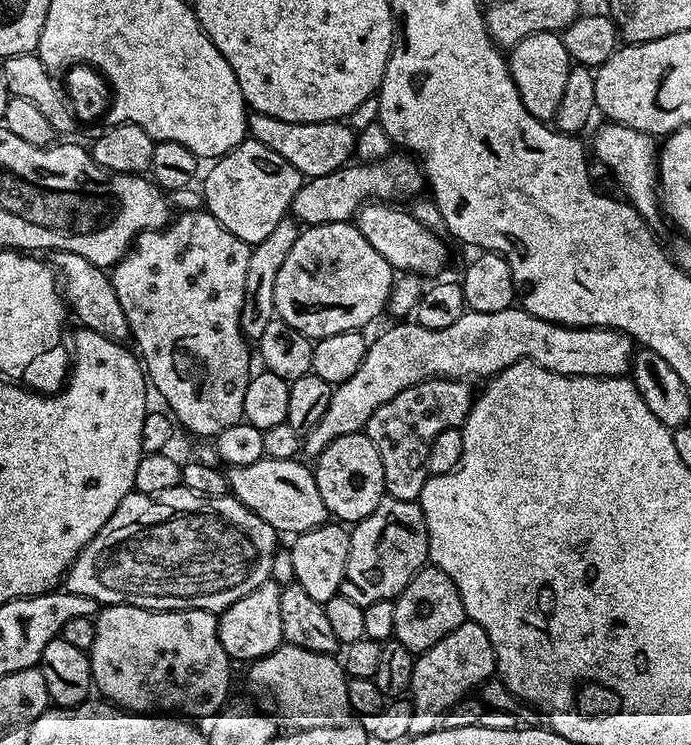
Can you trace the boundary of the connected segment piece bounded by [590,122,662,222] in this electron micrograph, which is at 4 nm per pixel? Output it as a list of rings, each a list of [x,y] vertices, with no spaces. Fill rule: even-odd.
[[[611,122],[601,123],[601,128],[597,130],[596,137],[593,138],[592,144],[590,140],[590,152],[593,157],[597,156],[610,171],[616,175],[616,180],[620,183],[620,188],[623,199],[632,207],[638,210],[638,214],[644,217],[645,220],[655,221],[655,216],[658,217],[662,212],[662,201],[658,191],[658,144],[653,137],[649,136],[647,132],[639,132],[630,126],[622,126],[621,124],[614,124]]]

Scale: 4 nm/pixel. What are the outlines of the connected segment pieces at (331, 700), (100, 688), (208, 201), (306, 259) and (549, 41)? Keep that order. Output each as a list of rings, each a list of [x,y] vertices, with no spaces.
[[[283,643],[262,659],[251,661],[247,668],[253,690],[261,692],[286,719],[293,720],[297,729],[349,723],[349,677],[345,676],[344,665],[335,655],[318,654]]]
[[[110,604],[101,607],[94,619],[94,646],[88,661],[95,691],[112,703],[109,705],[133,714],[171,714],[177,718],[211,718],[225,707],[230,658],[218,638],[217,613],[201,608],[159,612],[129,604]]]
[[[245,138],[234,150],[219,157],[211,165],[202,187],[206,211],[230,234],[249,246],[262,242],[274,231],[274,226],[289,215],[294,194],[298,194],[302,177],[282,154],[274,154],[262,142]]]
[[[355,223],[314,224],[305,227],[303,231],[301,231],[298,242],[294,242],[294,250],[290,250],[290,254],[286,254],[286,262],[282,262],[282,270],[278,270],[278,282],[274,282],[274,306],[276,307],[276,316],[281,320],[285,320],[290,326],[294,326],[294,330],[306,334],[309,340],[313,342],[326,338],[330,334],[364,330],[367,329],[367,324],[370,323],[380,311],[383,313],[385,309],[387,309],[388,296],[392,293],[393,279],[394,270],[390,266],[390,262],[386,262],[386,258],[382,258],[382,254],[378,254],[378,250],[374,250],[374,246],[370,246],[370,242],[366,242],[366,238],[362,238],[362,234],[356,228]]]
[[[558,32],[530,34],[530,38],[522,38],[522,42],[510,49],[506,59],[514,78],[514,86],[518,86],[522,106],[526,106],[526,110],[530,110],[534,118],[552,122],[558,106],[561,105],[562,94],[565,93],[566,78],[574,65],[564,45],[563,35]]]

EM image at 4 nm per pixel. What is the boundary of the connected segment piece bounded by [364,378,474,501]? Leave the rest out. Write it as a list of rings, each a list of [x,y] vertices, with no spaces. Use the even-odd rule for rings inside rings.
[[[423,380],[402,390],[402,394],[394,394],[390,402],[378,406],[378,410],[370,414],[364,432],[370,442],[374,442],[378,458],[382,458],[384,491],[391,499],[419,501],[422,486],[426,486],[429,477],[426,458],[430,454],[430,445],[442,430],[463,425],[474,399],[474,392],[468,387],[463,380]]]

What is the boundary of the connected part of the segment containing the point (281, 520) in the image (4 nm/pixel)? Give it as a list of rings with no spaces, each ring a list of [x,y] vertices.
[[[299,459],[269,460],[250,462],[250,466],[228,468],[226,475],[231,495],[242,502],[258,518],[266,521],[277,533],[292,532],[299,534],[319,528],[329,519],[328,507],[322,502],[322,494],[318,494],[318,482],[315,471]]]

